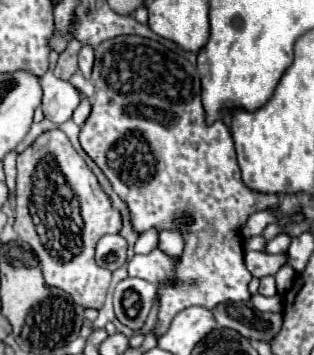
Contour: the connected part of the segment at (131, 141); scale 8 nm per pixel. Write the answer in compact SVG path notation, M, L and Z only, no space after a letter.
M116 37L116 39L108 39L108 41L100 43L100 47L96 47L94 53L96 53L96 61L94 61L94 69L92 69L92 83L96 87L96 95L94 95L94 103L92 103L92 113L90 113L88 121L82 125L82 131L80 131L80 145L86 151L86 155L108 177L108 181L112 183L112 189L118 193L118 197L128 205L128 209L130 209L130 223L132 223L132 229L136 233L146 233L148 229L154 227L158 233L160 231L178 231L182 235L182 239L184 239L184 251L182 251L180 257L170 257L162 249L156 247L148 255L132 257L132 261L128 263L128 275L130 277L140 277L140 279L146 279L150 283L162 283L162 281L168 283L168 287L160 287L158 289L158 321L156 321L156 327L154 327L154 335L156 337L164 335L168 331L168 327L170 327L170 321L176 317L176 313L180 313L186 307L200 305L200 307L214 309L216 303L224 303L224 301L250 301L248 283L250 283L252 275L250 275L250 271L244 265L244 245L246 245L246 241L244 241L240 229L244 227L244 223L248 221L248 217L252 213L276 207L278 205L278 195L264 195L264 193L252 191L250 187L244 185L240 167L236 163L234 143L232 143L230 129L224 125L222 119L218 119L214 123L206 123L206 111L204 111L204 105L202 105L202 83L198 81L196 67L184 55L168 51L158 41L152 41L152 39L146 39L146 37Z

